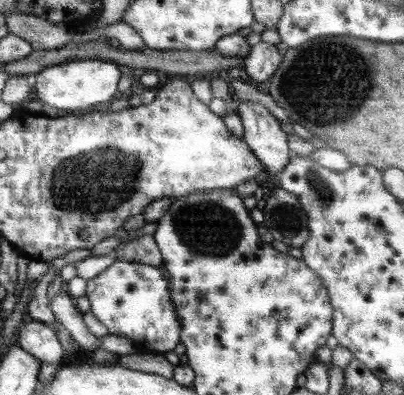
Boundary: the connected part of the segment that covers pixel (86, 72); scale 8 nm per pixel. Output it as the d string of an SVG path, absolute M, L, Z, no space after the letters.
M101 57L70 60L48 66L35 74L37 99L55 107L64 115L75 114L75 111L87 111L97 103L107 103L109 99L113 99L113 95L117 93L117 85L121 82L119 66L121 65Z

